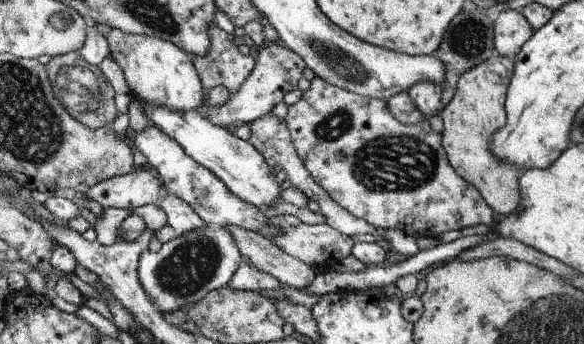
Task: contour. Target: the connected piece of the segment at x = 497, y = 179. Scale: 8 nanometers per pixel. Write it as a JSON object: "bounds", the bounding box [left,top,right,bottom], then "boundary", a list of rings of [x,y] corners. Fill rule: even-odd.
{"bounds":[439,54,522,216],"boundary":[[[497,54],[459,75],[455,94],[450,103],[439,113],[444,126],[441,144],[447,153],[450,165],[457,174],[460,174],[460,177],[476,186],[488,207],[502,216],[507,216],[519,208],[521,199],[519,177],[522,169],[496,159],[496,156],[489,152],[489,141],[495,131],[507,120],[505,99],[513,74],[515,64],[513,61],[512,58]]]}

